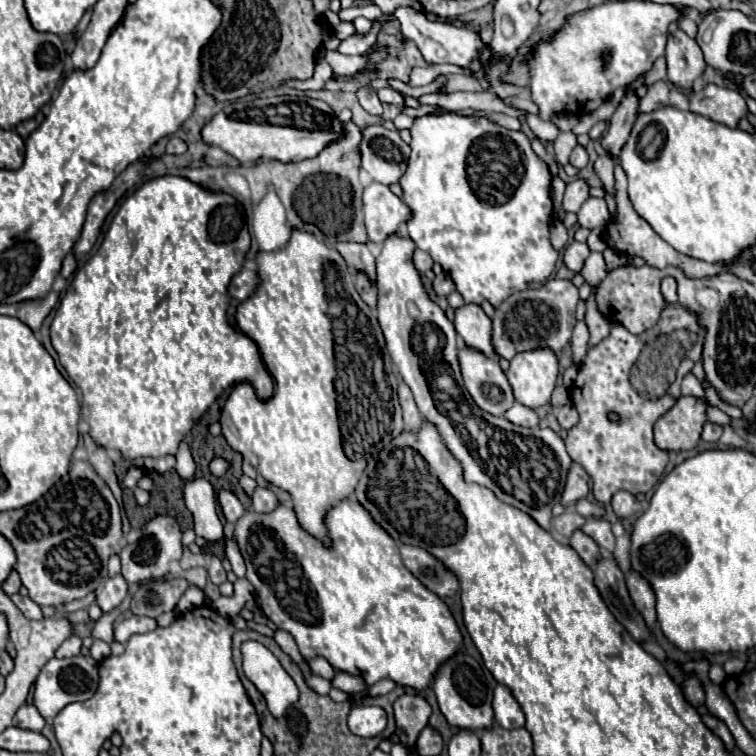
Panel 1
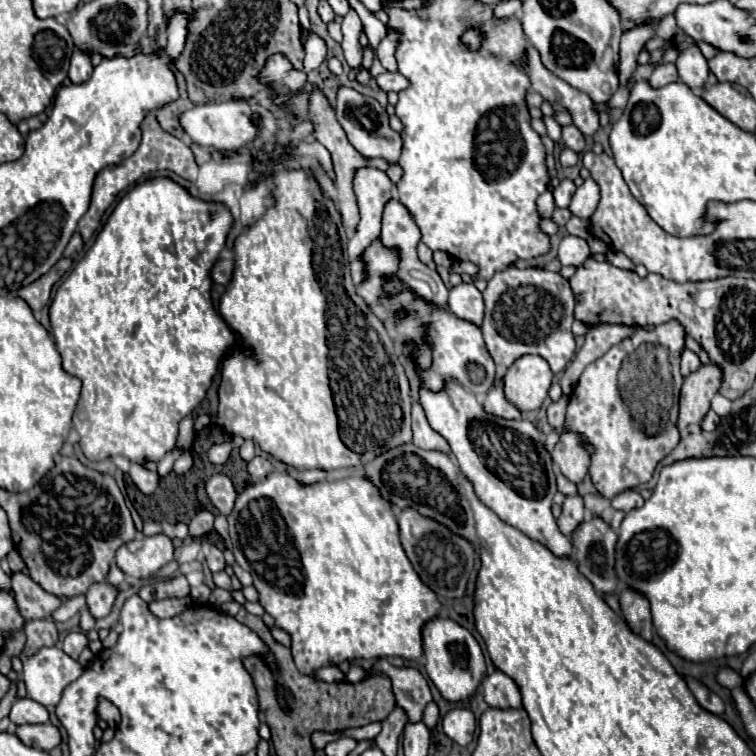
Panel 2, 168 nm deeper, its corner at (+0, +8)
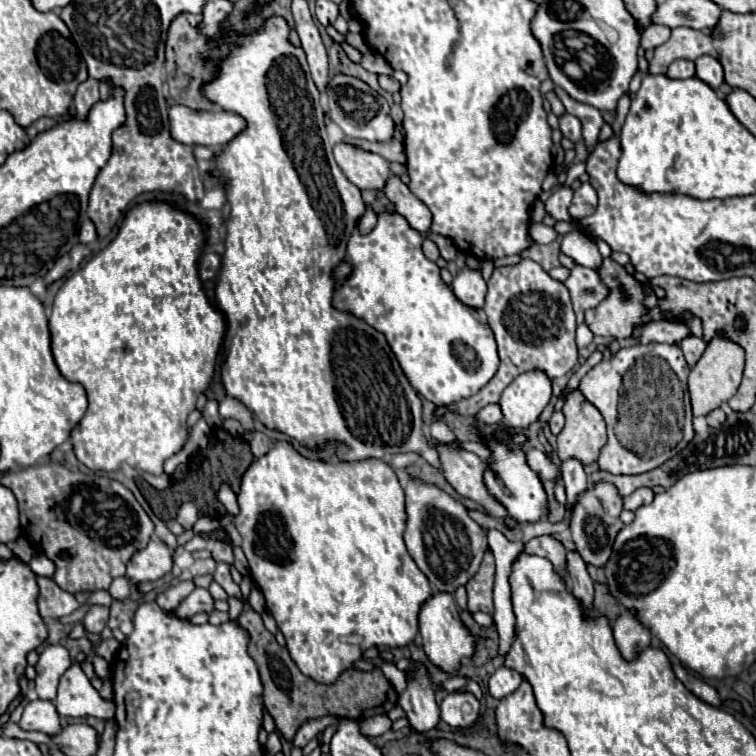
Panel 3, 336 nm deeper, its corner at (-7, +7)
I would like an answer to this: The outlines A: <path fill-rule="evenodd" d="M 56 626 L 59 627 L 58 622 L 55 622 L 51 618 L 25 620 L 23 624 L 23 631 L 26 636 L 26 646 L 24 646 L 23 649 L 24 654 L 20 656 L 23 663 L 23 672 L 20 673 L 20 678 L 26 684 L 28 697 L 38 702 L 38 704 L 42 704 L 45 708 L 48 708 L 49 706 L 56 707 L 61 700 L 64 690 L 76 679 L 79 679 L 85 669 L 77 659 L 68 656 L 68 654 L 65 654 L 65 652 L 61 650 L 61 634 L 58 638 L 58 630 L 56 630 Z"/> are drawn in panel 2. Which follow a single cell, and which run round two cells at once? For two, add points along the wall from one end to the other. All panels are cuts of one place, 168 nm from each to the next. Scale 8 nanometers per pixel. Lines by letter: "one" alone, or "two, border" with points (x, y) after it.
A: two, border (59, 644), (41, 647), (30, 656), (23, 654)

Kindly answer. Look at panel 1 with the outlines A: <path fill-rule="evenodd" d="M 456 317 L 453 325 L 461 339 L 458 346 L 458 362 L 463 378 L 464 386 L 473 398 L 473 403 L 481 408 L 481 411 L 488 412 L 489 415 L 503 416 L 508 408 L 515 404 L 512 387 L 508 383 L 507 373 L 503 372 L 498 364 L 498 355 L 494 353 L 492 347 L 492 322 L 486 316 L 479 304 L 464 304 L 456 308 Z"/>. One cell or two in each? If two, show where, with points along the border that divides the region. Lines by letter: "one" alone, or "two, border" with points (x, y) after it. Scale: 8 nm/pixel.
A: two, border (461, 342), (479, 351), (497, 359)

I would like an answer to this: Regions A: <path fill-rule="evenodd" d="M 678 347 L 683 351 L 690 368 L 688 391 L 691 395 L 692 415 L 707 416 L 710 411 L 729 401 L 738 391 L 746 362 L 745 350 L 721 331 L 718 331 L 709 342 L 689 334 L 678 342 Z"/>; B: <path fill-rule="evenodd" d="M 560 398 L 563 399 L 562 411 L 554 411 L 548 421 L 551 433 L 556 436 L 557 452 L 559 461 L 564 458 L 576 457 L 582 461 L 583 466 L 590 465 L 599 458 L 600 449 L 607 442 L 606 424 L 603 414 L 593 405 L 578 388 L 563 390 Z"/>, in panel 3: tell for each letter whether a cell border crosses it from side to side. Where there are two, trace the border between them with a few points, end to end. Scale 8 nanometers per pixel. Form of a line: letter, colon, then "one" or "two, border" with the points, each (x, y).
A: two, border (707, 342), (700, 357), (693, 366), (689, 367)
B: two, border (562, 411), (564, 424), (555, 435)

